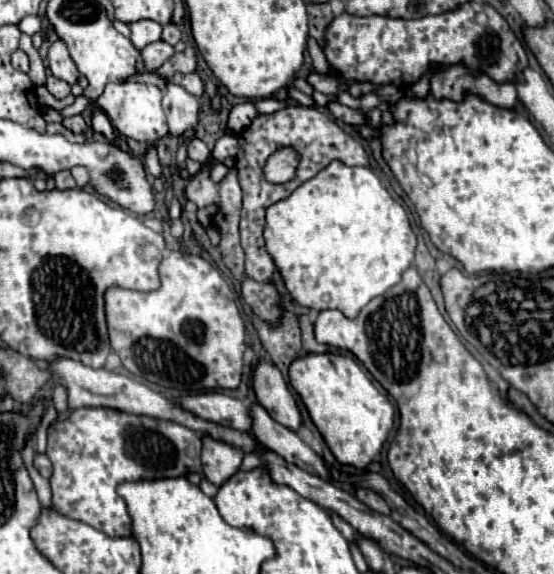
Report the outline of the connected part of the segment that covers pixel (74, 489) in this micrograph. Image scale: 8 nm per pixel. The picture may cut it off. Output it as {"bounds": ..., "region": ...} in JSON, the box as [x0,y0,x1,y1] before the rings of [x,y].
{"bounds":[46,408,198,536],"region":[[[78,408],[66,420],[48,426],[46,456],[54,466],[50,478],[54,510],[108,536],[132,536],[132,520],[116,488],[122,482],[184,478],[192,470],[198,472],[198,450],[198,434],[176,422],[112,408]]]}

